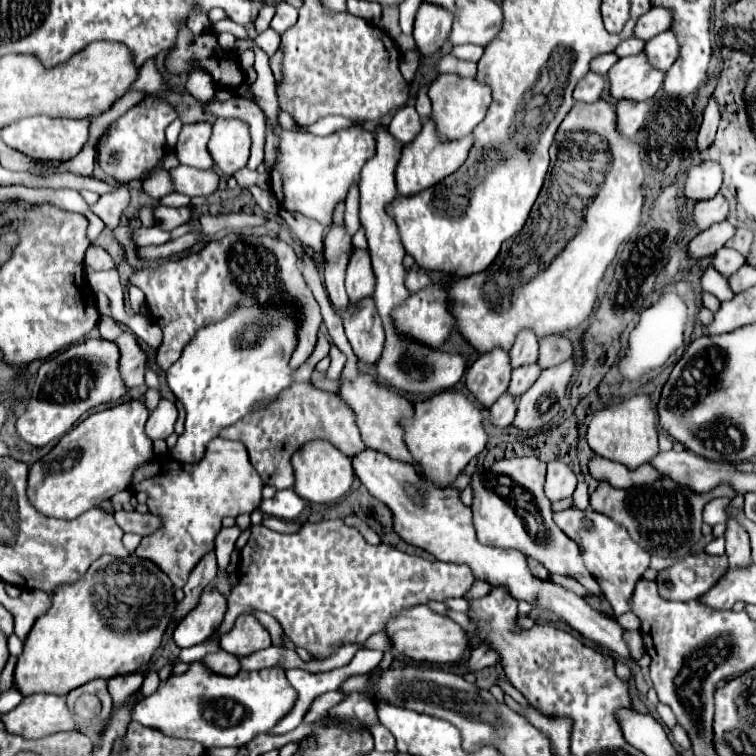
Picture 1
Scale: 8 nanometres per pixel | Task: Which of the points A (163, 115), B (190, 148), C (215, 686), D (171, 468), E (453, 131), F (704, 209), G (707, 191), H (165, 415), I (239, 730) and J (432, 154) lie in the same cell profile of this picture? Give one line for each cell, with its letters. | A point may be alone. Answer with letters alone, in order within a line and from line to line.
A
B
C I
D
E
F
G
H
J

